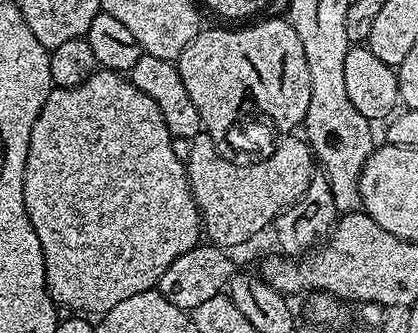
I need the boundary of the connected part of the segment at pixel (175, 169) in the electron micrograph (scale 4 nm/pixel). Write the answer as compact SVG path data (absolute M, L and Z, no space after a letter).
M98 70L90 78L86 78L86 82L82 82L73 88L53 87L52 93L46 98L46 102L42 106L42 110L38 114L38 118L34 122L34 130L30 130L30 142L28 143L28 153L26 154L26 166L24 167L24 205L26 206L26 214L30 218L30 222L34 226L34 234L38 234L38 242L42 246L42 258L44 259L44 273L46 274L46 286L48 292L52 295L54 301L61 309L71 310L76 314L92 314L88 312L96 312L95 314L103 314L114 310L114 306L118 306L118 302L122 302L126 298L131 298L133 294L142 294L143 292L151 292L157 287L162 274L166 273L170 264L174 262L179 255L184 254L202 240L202 221L200 219L200 206L196 202L196 194L192 191L192 186L188 181L188 170L185 161L176 153L177 145L174 143L174 137L170 134L170 130L166 126L166 118L162 118L162 110L158 108L158 102L154 102L154 98L150 98L150 94L144 94L142 90L138 90L138 86L132 84L131 79L127 75L119 72L109 72L107 70Z

